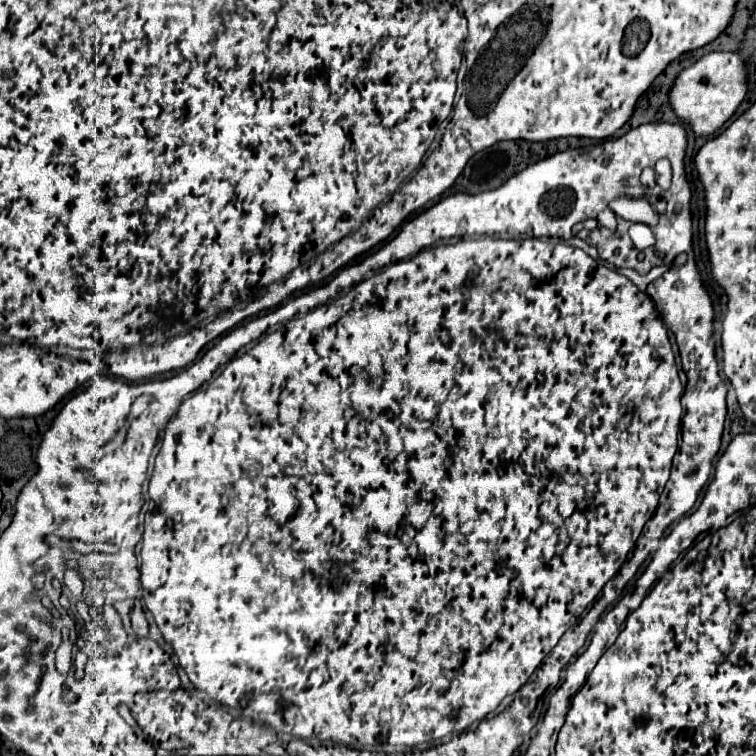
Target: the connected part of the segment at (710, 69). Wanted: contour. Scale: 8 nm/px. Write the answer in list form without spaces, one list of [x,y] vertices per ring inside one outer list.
[[[738,51],[728,53],[708,53],[692,67],[684,69],[672,91],[670,103],[674,113],[692,125],[696,135],[712,135],[716,133],[738,109],[738,105],[748,95],[748,69]]]

